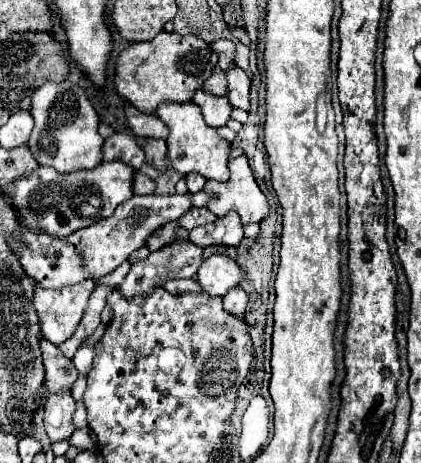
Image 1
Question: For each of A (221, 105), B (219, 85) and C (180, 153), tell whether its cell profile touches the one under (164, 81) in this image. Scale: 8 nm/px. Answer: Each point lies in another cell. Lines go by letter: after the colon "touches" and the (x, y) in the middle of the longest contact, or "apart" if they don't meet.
A: touches (194, 92)
B: touches (206, 78)
C: touches (172, 102)

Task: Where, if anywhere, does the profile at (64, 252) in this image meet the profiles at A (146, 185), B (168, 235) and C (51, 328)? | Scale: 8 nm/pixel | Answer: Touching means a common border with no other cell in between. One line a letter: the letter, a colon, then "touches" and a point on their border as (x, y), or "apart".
A: touches (144, 194)
B: touches (158, 229)
C: touches (64, 286)

